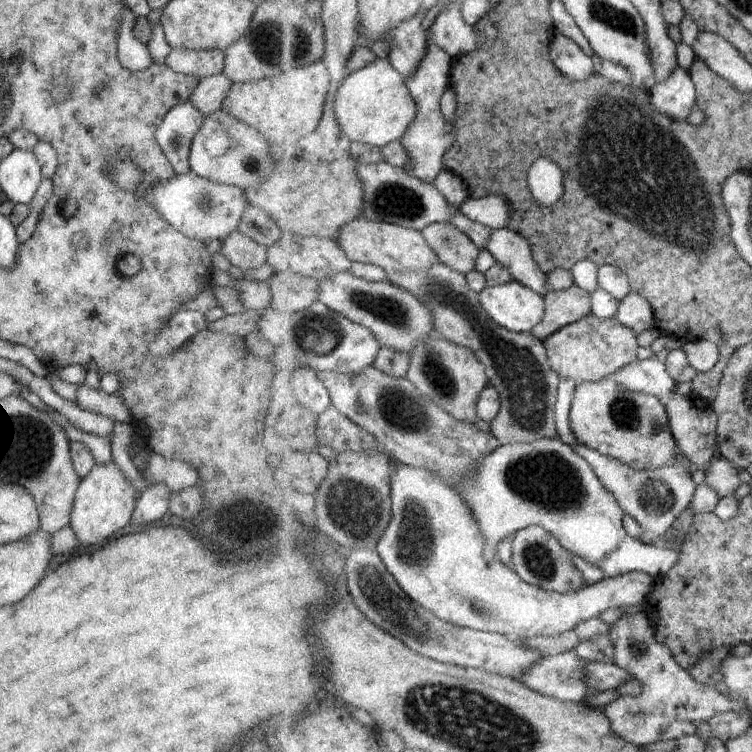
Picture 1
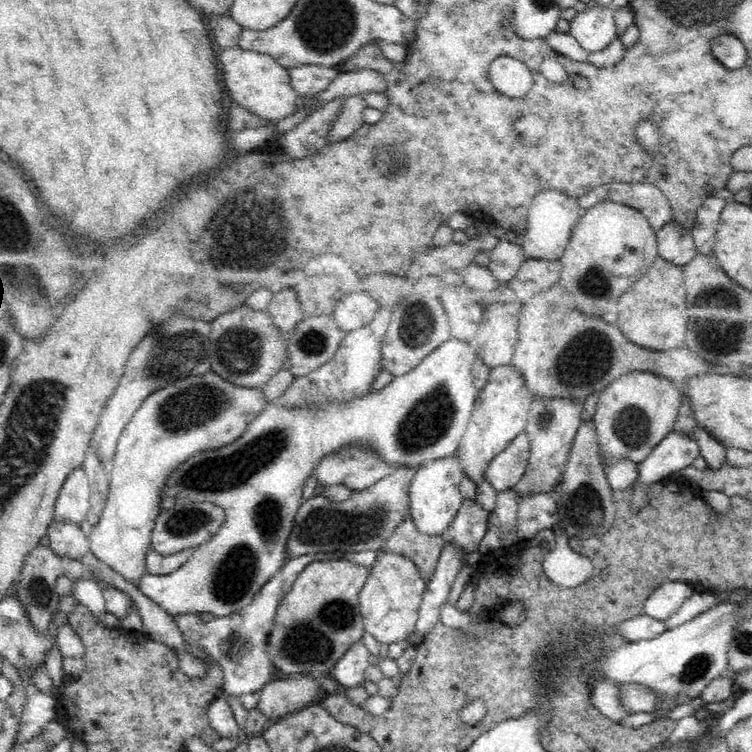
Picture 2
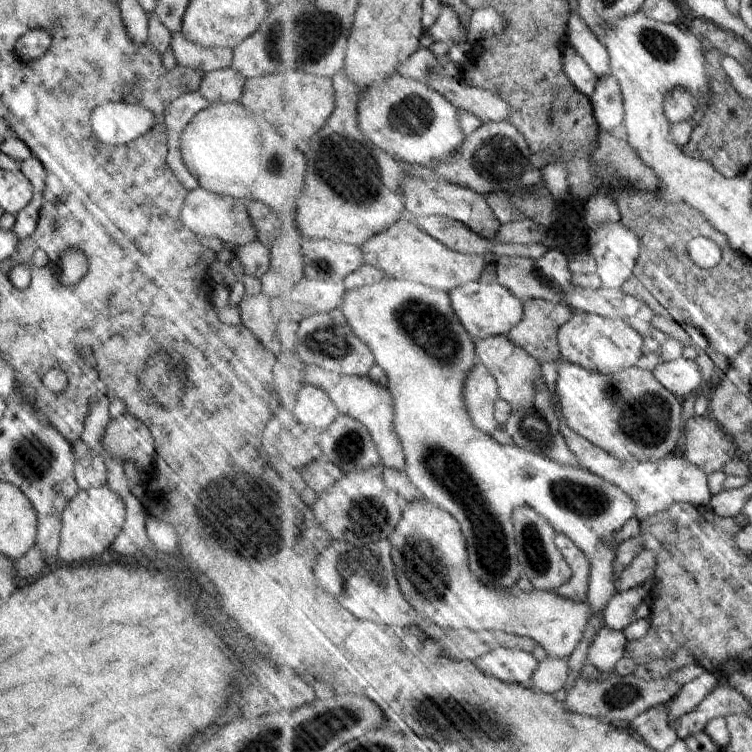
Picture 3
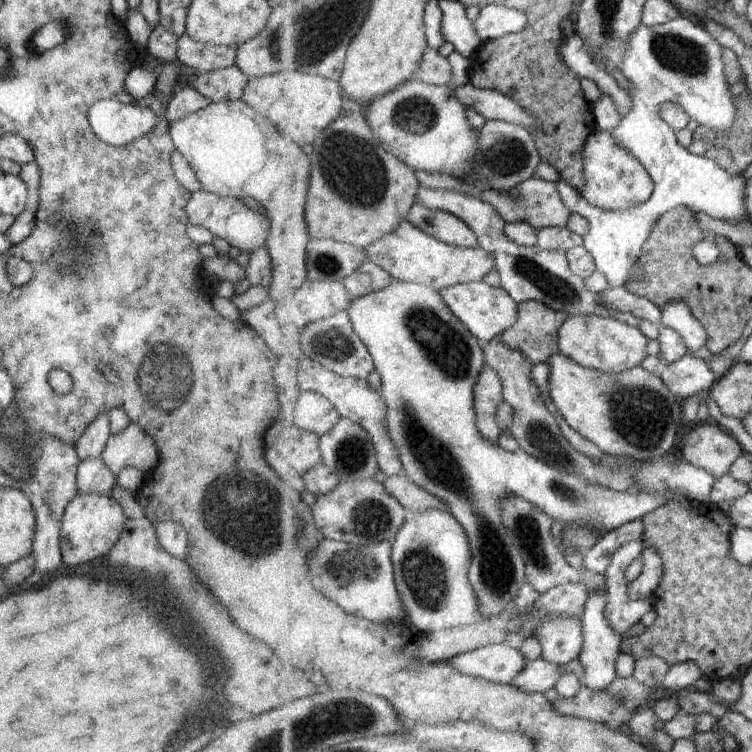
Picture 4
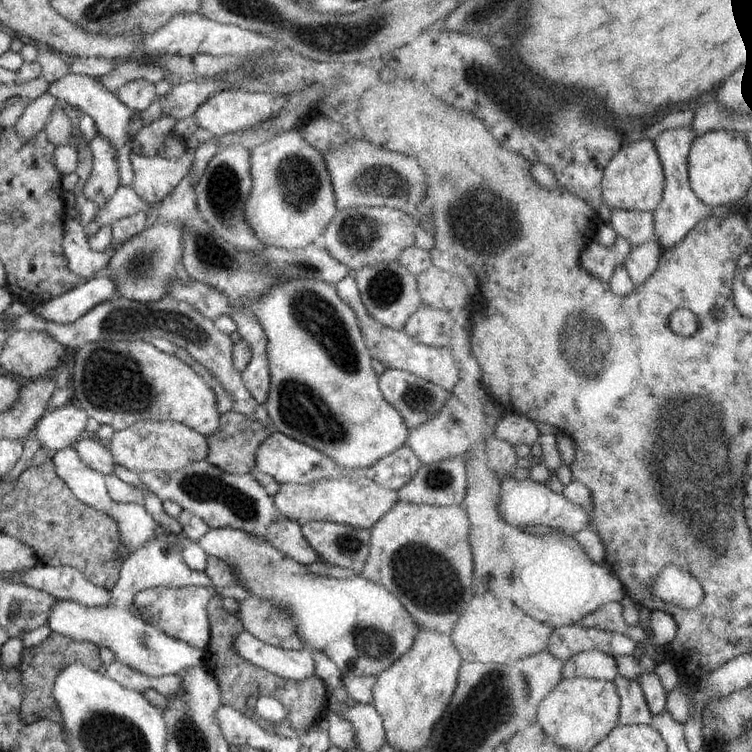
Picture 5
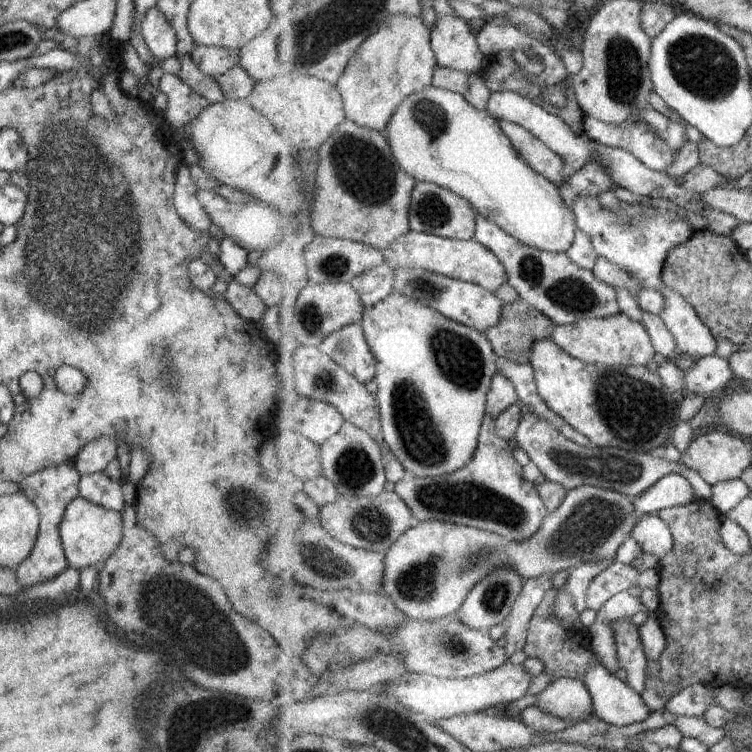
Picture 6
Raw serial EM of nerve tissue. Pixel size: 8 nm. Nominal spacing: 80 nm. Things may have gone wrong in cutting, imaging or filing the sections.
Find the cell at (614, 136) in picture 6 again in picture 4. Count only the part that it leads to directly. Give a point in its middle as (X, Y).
(680, 62)

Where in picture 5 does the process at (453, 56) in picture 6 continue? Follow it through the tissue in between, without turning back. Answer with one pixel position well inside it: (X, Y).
(369, 738)

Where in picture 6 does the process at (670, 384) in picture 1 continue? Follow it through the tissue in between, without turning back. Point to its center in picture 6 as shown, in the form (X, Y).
(709, 375)

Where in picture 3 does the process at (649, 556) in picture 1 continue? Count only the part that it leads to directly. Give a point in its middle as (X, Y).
(418, 340)

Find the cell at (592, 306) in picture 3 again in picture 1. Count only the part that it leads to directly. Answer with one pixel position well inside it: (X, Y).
(513, 252)

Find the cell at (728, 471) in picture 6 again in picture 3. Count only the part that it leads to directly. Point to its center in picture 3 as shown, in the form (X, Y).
(706, 446)

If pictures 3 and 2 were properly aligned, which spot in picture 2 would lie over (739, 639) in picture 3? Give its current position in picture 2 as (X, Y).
(85, 717)

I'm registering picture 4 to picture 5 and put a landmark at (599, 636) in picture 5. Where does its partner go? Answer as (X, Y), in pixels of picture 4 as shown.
(197, 84)

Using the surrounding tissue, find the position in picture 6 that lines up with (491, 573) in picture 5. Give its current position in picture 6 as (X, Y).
(294, 163)

